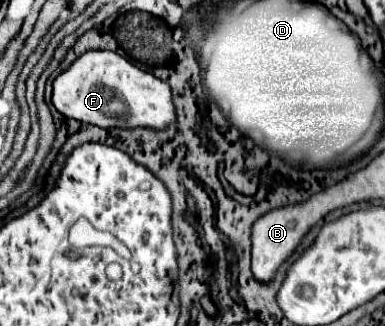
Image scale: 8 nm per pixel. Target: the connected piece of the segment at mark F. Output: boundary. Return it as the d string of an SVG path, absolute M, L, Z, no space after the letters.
M87 51L53 83L55 109L81 123L91 123L103 129L165 129L175 123L177 113L169 83L157 79L153 73L139 69L125 57L113 51Z

